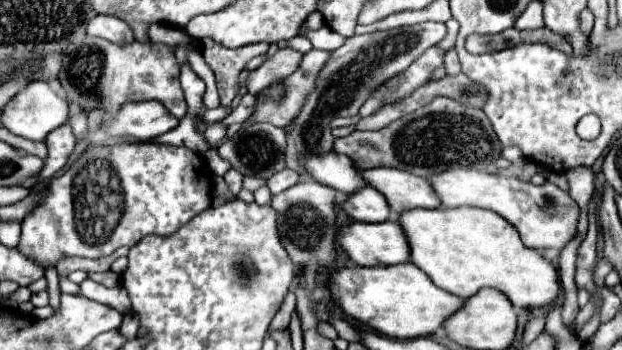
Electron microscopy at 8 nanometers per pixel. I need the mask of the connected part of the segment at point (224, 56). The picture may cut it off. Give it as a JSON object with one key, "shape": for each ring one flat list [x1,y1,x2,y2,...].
{"shape":[[202,38,200,44,202,44,204,60,210,64,210,68,216,74,220,104,228,108,232,98,236,96,236,76,242,72,244,64,248,60,252,60,254,56,264,56,268,52,268,44,266,42,246,44,246,46,240,46,234,50,226,48,210,38]]}

